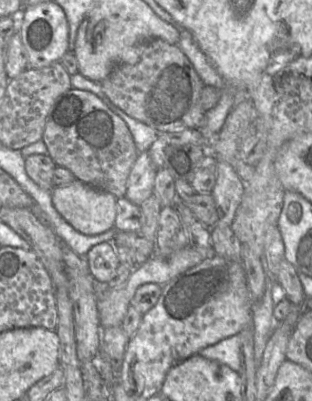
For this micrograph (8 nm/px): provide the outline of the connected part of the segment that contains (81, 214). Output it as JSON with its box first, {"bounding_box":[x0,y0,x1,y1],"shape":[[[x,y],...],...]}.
{"bounding_box":[51,179,117,235],"shape":[[[77,179],[51,191],[53,205],[64,219],[85,235],[102,234],[114,227],[117,198]]]}

